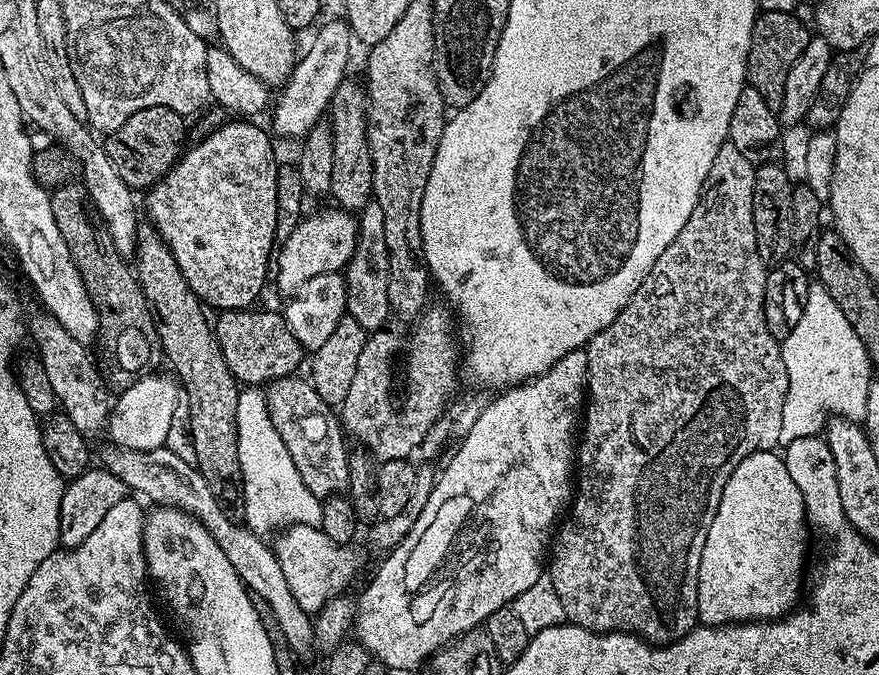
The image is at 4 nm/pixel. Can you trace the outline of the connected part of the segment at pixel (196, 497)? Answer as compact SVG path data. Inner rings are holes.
M163 446L149 451L113 450L104 456L103 463L109 472L120 477L131 491L141 497L146 496L155 505L173 508L183 508L191 513L196 520L203 523L211 536L218 542L222 552L226 554L234 570L245 584L245 587L263 604L268 604L272 614L273 623L279 626L283 636L294 652L300 650L312 650L314 646L314 625L311 615L302 610L294 599L294 594L287 585L286 576L282 566L278 564L273 547L263 541L259 533L235 520L217 501L216 495L210 490L206 480L193 463L182 461L178 454L174 454L168 447ZM144 495L144 496L143 496ZM263 601L263 602L262 602Z

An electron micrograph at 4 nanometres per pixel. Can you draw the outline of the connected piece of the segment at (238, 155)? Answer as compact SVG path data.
M244 118L231 120L207 133L194 148L189 147L170 171L147 189L147 219L166 242L170 254L174 254L174 262L178 262L178 270L182 270L182 278L186 278L192 293L205 305L213 304L216 310L248 310L259 298L264 279L267 276L269 279L270 261L278 240L277 165L272 164L272 144L267 131L264 133L256 122Z

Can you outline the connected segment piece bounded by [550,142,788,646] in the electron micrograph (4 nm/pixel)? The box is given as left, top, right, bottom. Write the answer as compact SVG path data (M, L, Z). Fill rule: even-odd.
M726 142L722 146L722 150L718 150L718 158L714 158L714 166L710 166L710 174L706 178L704 187L700 190L698 206L694 206L694 214L690 214L686 226L682 226L682 234L678 234L678 238L674 238L674 242L670 242L670 246L666 246L662 258L658 258L658 262L654 262L654 270L650 270L650 274L644 279L642 286L638 286L634 298L630 298L630 302L622 310L622 314L618 314L618 318L614 318L614 322L610 322L610 326L606 326L606 330L594 334L594 338L586 345L588 386L586 389L586 411L582 416L582 439L578 444L578 483L574 488L574 499L571 501L570 511L567 513L567 516L569 515L568 521L566 521L566 516L563 523L559 525L554 536L554 543L550 548L550 575L554 582L554 590L562 602L564 619L567 623L577 624L591 632L630 632L634 636L639 636L641 640L647 640L648 643L657 646L673 644L697 627L700 619L698 614L698 562L702 562L702 546L706 546L706 534L710 534L710 522L714 522L714 514L718 514L718 506L722 502L722 490L726 490L726 482L730 482L730 474L734 474L734 470L738 466L738 462L742 462L742 458L746 458L755 452L773 451L780 444L782 406L786 402L788 375L786 374L786 362L782 362L782 354L780 353L781 341L776 340L774 334L770 334L764 317L764 291L766 290L766 278L769 269L758 254L758 242L754 234L754 206L757 202L754 198L755 177L756 168L746 158L746 154L742 154L742 150L738 150L738 146Z

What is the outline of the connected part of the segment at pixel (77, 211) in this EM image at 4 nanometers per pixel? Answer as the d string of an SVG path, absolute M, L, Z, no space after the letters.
M83 183L63 184L51 189L50 195L54 222L58 222L58 231L62 233L66 246L70 246L70 258L74 258L78 274L82 274L82 282L86 282L86 294L90 294L90 302L94 302L96 307L100 322L98 342L112 356L108 360L108 372L106 368L109 385L117 391L124 391L134 380L132 368L148 370L153 367L151 364L156 356L158 360L160 339L152 321L152 311L129 261L118 254L110 238L110 230L106 230L102 218L96 213L94 202Z

